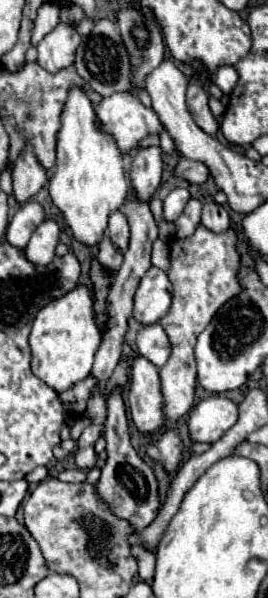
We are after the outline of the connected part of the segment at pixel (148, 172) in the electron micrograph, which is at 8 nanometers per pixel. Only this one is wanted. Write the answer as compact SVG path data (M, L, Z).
M138 148L128 168L128 178L136 200L148 202L162 176L162 150L160 148Z

